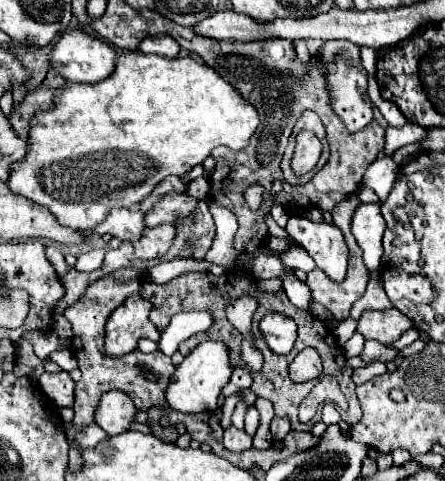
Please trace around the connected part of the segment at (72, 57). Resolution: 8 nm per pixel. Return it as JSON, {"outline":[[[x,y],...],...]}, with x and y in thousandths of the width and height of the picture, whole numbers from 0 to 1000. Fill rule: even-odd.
{"outline":[[[173,60],[146,64],[110,110],[115,139],[133,156],[142,156],[151,168],[169,168],[169,173],[222,173],[240,164],[258,148],[258,123],[263,123],[263,110],[254,94],[245,94],[240,85],[227,85],[222,77],[173,64]]]}

